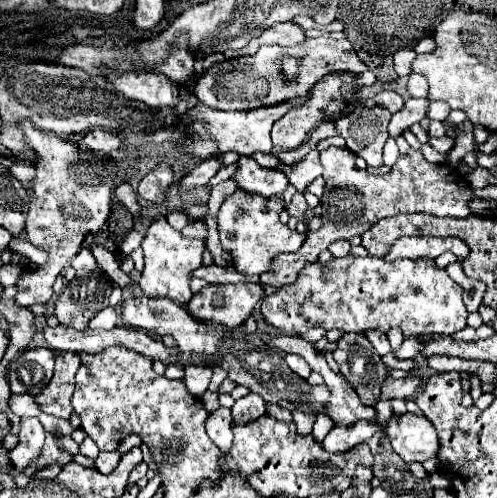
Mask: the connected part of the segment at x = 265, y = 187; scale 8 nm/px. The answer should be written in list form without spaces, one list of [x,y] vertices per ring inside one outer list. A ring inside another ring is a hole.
[[[242,157],[238,159],[238,173],[234,177],[238,185],[246,191],[256,191],[262,193],[264,197],[274,197],[274,195],[284,195],[286,187],[290,185],[286,173],[280,169],[266,169],[256,165],[254,159]]]

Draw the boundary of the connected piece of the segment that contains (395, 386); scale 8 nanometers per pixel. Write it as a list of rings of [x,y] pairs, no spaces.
[[[386,377],[384,381],[384,387],[382,387],[382,395],[380,399],[410,399],[410,397],[416,397],[418,389],[422,387],[422,379],[420,377],[406,377],[406,379],[392,379],[392,377]]]

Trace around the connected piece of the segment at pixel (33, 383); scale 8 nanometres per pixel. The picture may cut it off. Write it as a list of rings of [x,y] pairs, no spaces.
[[[28,349],[12,361],[8,369],[8,383],[12,395],[28,393],[36,397],[54,373],[54,353],[50,349]]]

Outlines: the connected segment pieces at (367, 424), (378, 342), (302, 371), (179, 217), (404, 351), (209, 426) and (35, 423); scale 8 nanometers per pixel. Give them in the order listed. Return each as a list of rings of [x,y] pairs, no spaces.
[[[376,419],[374,421],[358,421],[358,425],[346,425],[346,427],[334,425],[330,429],[330,433],[326,435],[326,439],[322,441],[322,445],[330,453],[344,453],[344,451],[350,451],[354,445],[364,443],[378,431],[384,433],[384,425],[380,425]]]
[[[368,330],[366,331],[366,337],[380,355],[386,355],[386,353],[392,351],[390,349],[390,343],[388,343],[388,339],[386,339],[384,333],[380,333],[377,330]]]
[[[284,355],[284,359],[286,359],[288,367],[290,367],[298,377],[302,377],[302,379],[308,379],[308,377],[310,377],[312,369],[310,369],[310,365],[306,365],[306,361],[302,361],[302,357],[298,357],[298,355]]]
[[[168,212],[165,217],[168,223],[174,229],[179,230],[179,231],[182,228],[184,228],[187,224],[192,222],[190,221],[190,219],[188,219],[188,217],[186,217],[186,215],[184,215],[181,212]]]
[[[418,337],[404,339],[404,343],[400,345],[400,349],[392,351],[392,355],[394,355],[396,359],[414,359],[414,357],[420,353],[422,347],[424,347],[424,343],[422,343]]]
[[[216,409],[214,413],[210,413],[208,421],[206,421],[206,431],[210,435],[210,439],[222,449],[230,449],[232,443],[232,415],[230,409]]]
[[[22,417],[20,429],[20,445],[12,449],[12,463],[20,473],[24,473],[40,455],[44,445],[44,427],[36,417]]]

